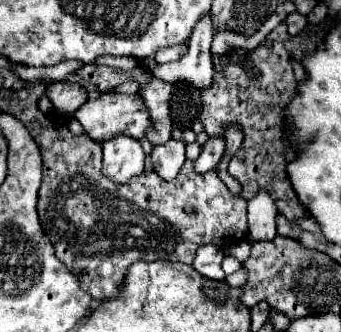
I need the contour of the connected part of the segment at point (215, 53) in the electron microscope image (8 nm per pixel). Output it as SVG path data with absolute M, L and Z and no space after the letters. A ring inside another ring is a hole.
M260 29L258 33L250 35L250 37L244 37L244 35L238 35L238 33L232 33L232 31L218 31L214 41L212 41L212 63L214 63L214 71L216 73L222 73L224 69L224 59L234 51L234 49L254 49L258 47L266 33L270 29Z

